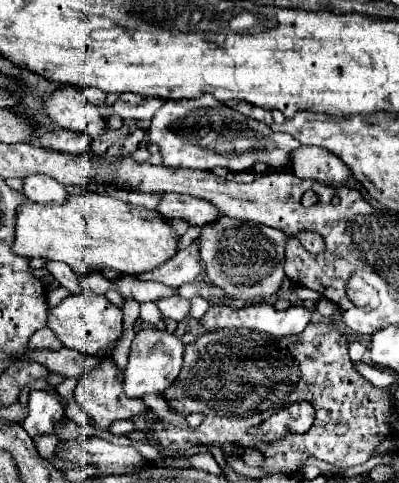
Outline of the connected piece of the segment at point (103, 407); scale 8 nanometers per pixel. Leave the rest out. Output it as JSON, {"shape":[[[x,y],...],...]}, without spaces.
{"shape":[[[112,356],[100,360],[100,364],[79,378],[74,390],[74,399],[81,409],[91,418],[93,425],[98,430],[108,430],[108,426],[118,418],[132,418],[134,414],[146,410],[146,404],[140,398],[130,398],[124,394],[122,384],[118,382],[120,368],[116,366]]]}

